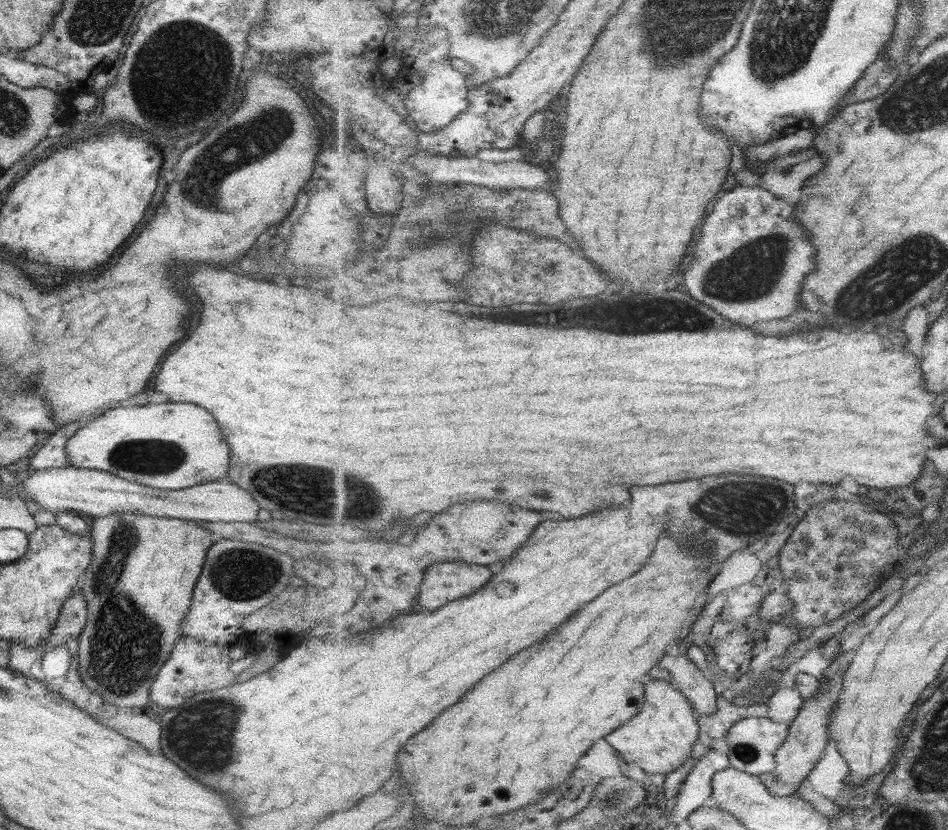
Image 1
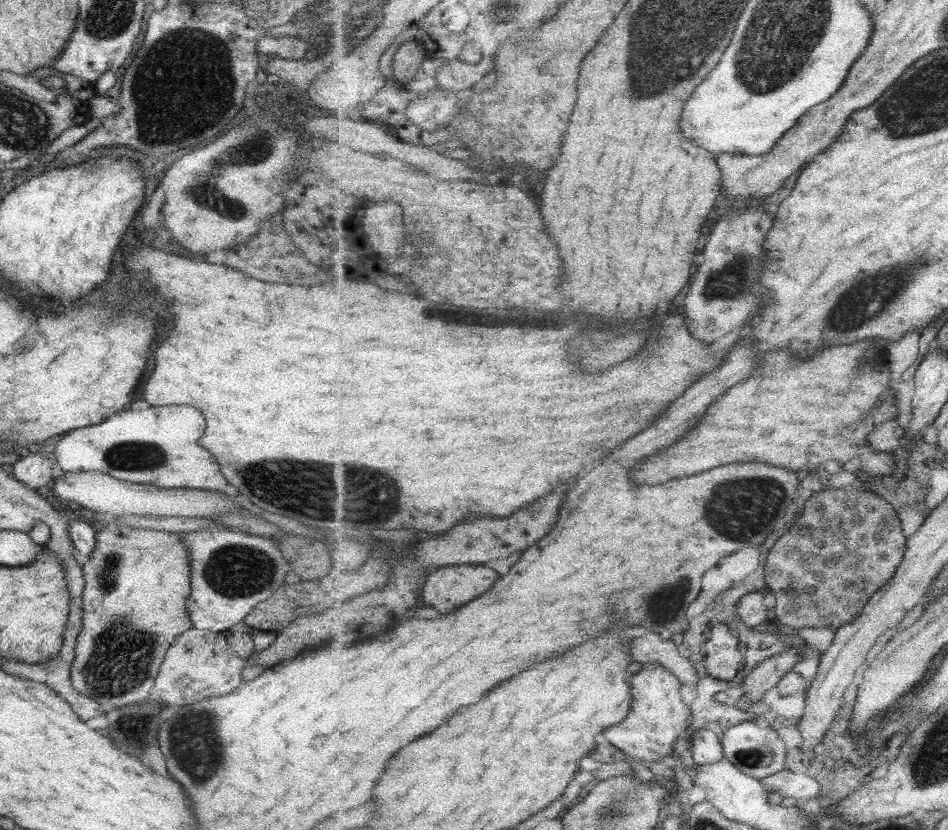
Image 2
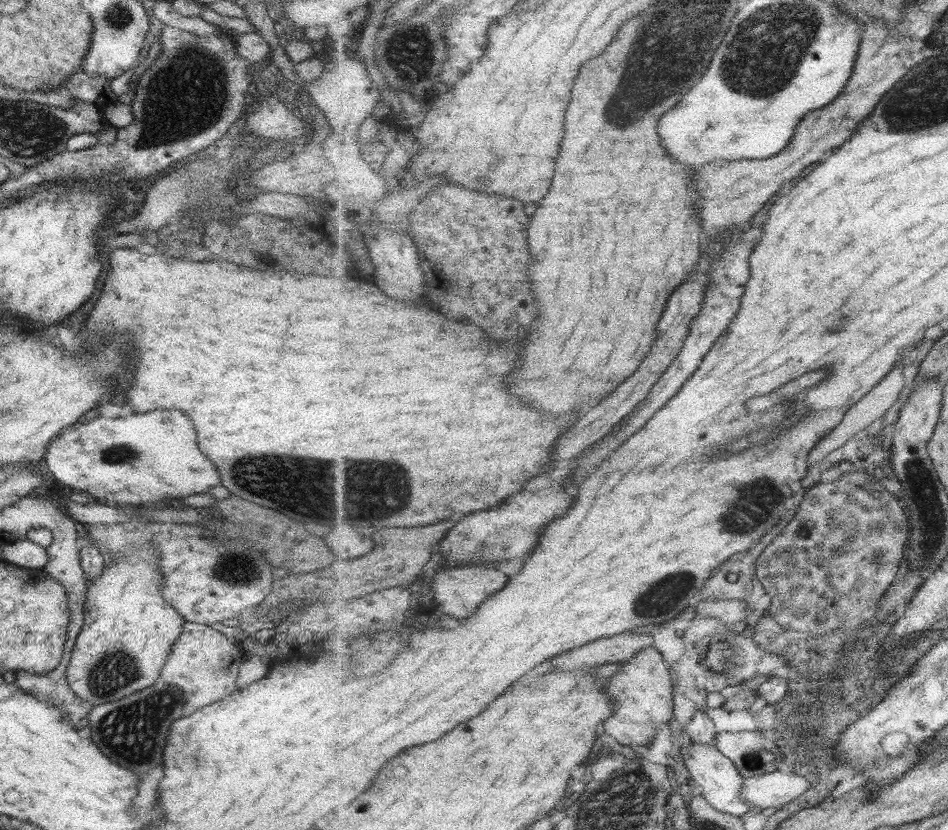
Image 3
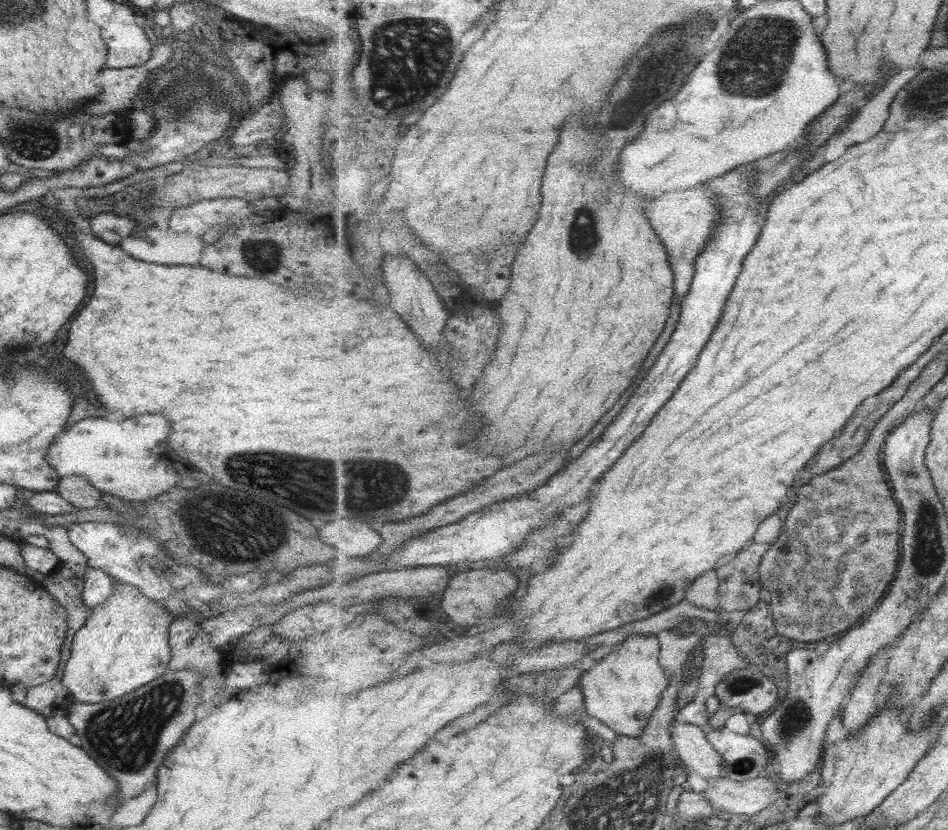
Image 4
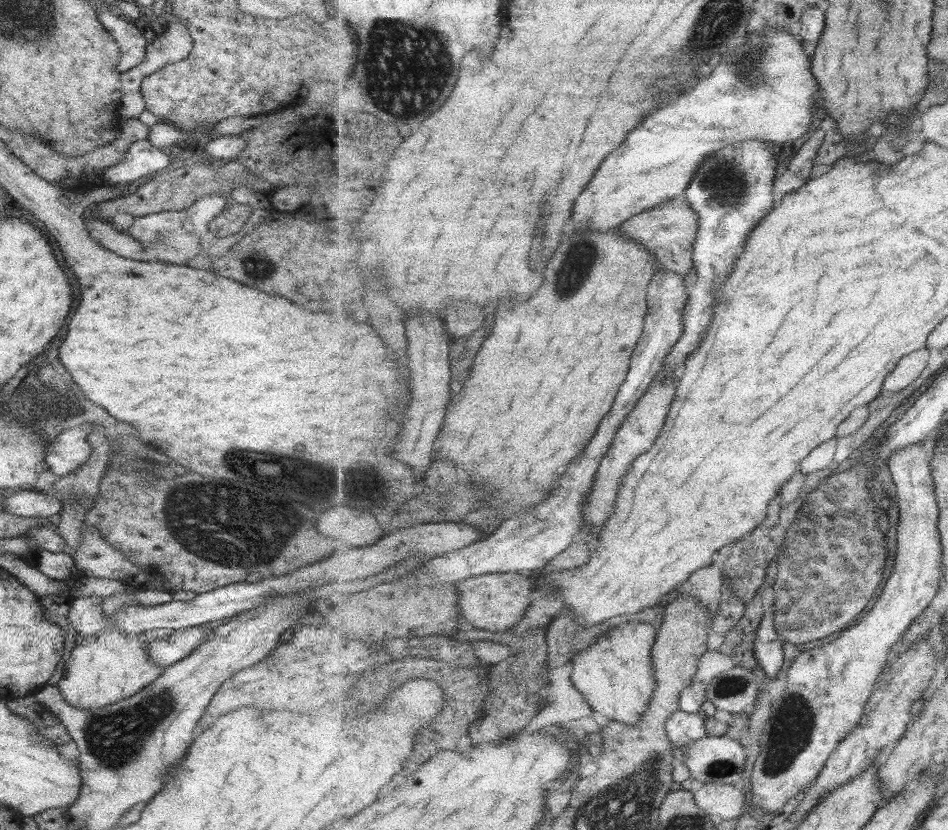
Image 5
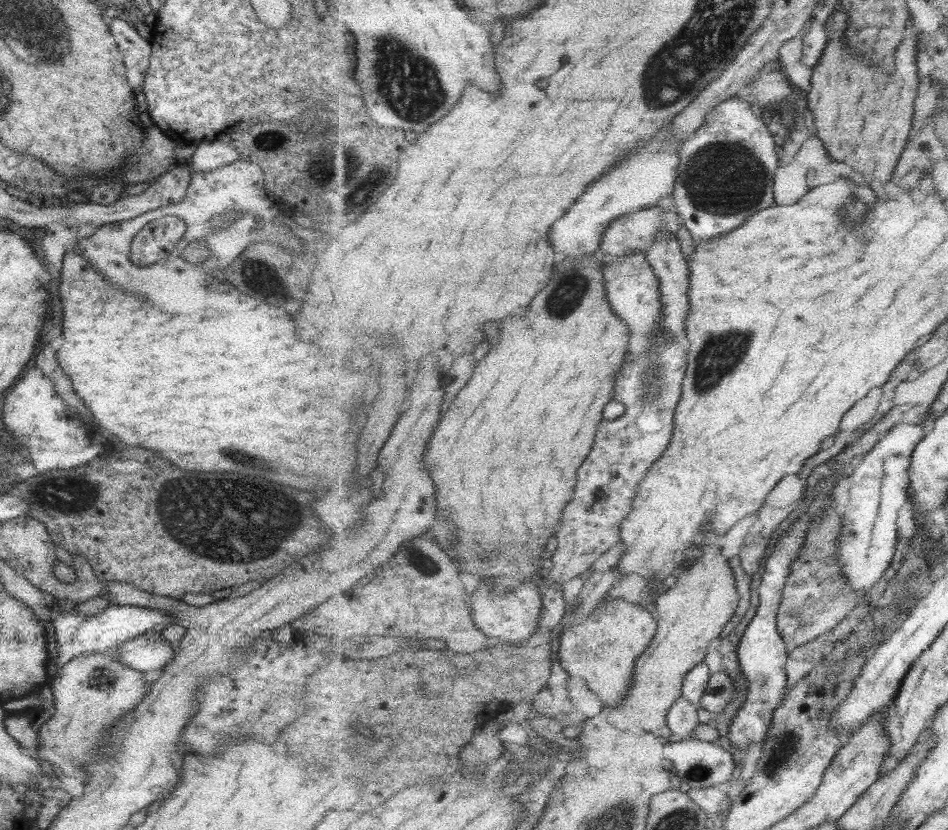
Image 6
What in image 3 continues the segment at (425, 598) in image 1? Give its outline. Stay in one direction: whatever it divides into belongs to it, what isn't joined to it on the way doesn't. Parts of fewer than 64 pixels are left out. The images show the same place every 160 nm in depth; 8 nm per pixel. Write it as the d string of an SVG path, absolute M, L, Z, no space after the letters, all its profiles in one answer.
M468 563L465 567L454 567L435 574L431 590L442 613L463 620L473 616L485 600L508 586L509 579L505 572L495 569L489 563Z

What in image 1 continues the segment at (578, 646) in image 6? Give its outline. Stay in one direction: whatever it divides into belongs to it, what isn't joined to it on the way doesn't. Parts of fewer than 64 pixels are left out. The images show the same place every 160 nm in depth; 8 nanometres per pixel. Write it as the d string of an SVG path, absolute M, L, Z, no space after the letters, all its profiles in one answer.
M645 680L646 702L643 710L629 723L604 739L629 763L649 774L666 774L683 766L699 744L700 724L693 716L693 706L673 682Z

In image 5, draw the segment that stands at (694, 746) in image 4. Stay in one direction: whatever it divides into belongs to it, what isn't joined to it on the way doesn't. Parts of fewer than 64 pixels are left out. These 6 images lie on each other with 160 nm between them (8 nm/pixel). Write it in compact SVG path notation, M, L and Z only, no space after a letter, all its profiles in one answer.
M679 710L669 718L666 724L669 739L675 744L675 749L680 753L680 748L708 737L705 720L699 714L689 714Z

